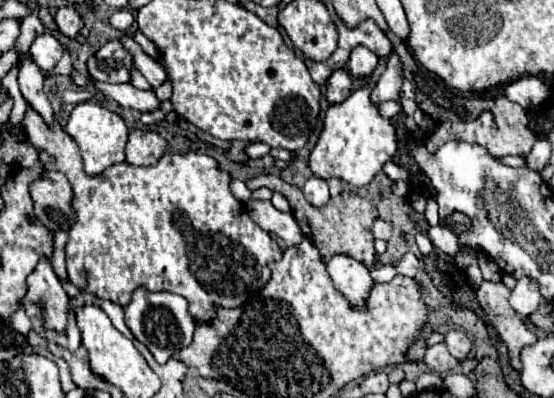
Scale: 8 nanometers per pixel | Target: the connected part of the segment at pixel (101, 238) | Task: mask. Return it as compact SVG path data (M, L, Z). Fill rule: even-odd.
M28 109L26 111L26 117L24 117L24 129L26 129L26 137L28 141L40 151L40 163L46 167L46 169L54 169L54 171L60 171L68 177L72 189L74 189L74 199L72 199L72 211L76 215L76 221L72 225L72 229L68 231L70 239L66 243L66 267L68 267L68 279L78 287L78 289L84 289L88 293L94 293L102 299L110 299L112 303L118 303L122 307L126 307L132 299L132 291L136 287L146 287L150 291L170 291L170 293L178 293L182 297L186 297L188 301L188 311L190 315L200 321L200 323L210 323L216 315L216 307L240 307L252 293L258 293L270 279L270 271L268 271L268 263L270 261L278 261L282 257L282 249L278 247L278 243L270 237L270 233L262 231L252 219L250 215L244 211L244 205L230 193L230 175L220 171L218 169L218 163L208 157L208 155L202 155L202 153L164 153L162 159L156 163L156 165L150 165L150 167L136 167L136 165L130 165L130 163L118 163L118 165L112 165L108 167L108 175L106 179L102 177L88 177L82 169L82 155L78 151L78 145L74 143L74 139L62 131L62 127L58 125L58 121L54 121L52 127L48 127L44 123L44 119L34 111L34 109Z

